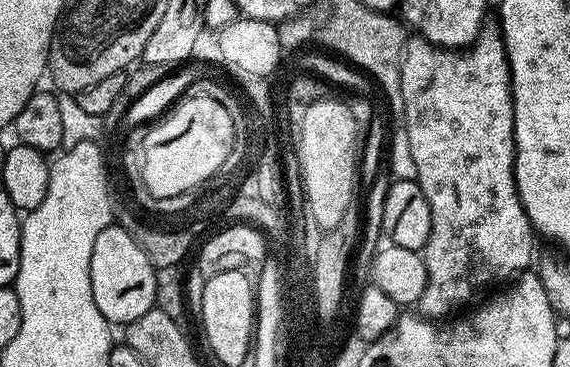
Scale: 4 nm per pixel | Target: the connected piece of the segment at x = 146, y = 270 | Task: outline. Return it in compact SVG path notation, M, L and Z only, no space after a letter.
M120 224L104 228L93 240L93 256L89 264L89 276L93 288L93 300L112 324L126 324L145 316L155 306L155 272L149 256L137 240Z

